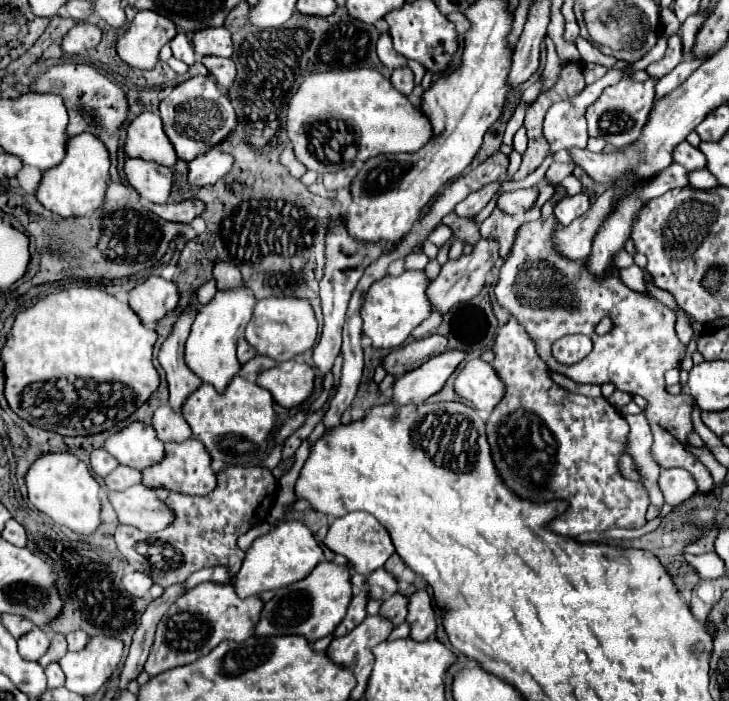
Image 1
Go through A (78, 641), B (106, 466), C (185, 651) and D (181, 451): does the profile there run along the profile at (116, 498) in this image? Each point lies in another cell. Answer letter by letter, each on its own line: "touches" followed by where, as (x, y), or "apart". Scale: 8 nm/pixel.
A: apart
B: apart
C: apart
D: touches (147, 486)

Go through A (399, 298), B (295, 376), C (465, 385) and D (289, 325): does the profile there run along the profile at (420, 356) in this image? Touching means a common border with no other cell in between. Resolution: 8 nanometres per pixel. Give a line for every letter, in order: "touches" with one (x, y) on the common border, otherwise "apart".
A: touches (393, 348)
B: apart
C: apart
D: apart

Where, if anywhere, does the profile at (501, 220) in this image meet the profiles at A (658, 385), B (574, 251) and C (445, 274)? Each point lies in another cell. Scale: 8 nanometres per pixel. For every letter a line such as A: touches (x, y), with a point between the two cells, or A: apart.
A: touches (515, 237)
B: apart
C: touches (497, 241)

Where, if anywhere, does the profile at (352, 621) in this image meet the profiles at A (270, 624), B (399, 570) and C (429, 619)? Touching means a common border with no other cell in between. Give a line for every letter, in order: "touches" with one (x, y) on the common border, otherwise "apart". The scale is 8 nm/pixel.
A: touches (345, 615)
B: apart
C: apart

